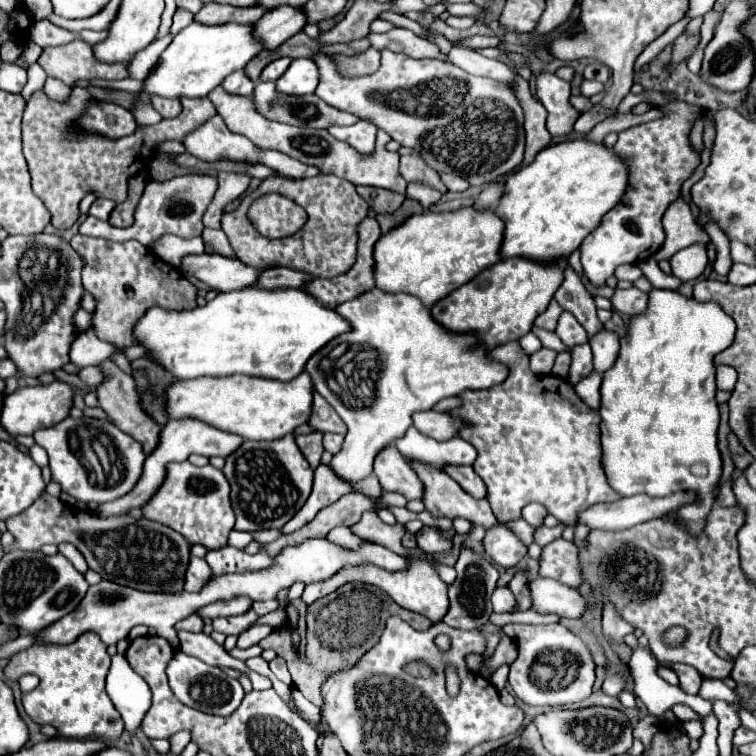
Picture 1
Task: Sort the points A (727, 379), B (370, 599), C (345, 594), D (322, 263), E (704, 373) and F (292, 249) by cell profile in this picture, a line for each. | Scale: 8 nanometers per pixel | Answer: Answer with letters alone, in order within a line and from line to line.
A
B C
D F
E

